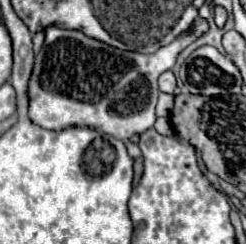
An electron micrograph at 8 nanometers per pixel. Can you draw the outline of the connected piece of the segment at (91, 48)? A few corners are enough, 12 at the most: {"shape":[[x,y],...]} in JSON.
{"shape":[[46,27],[30,119],[130,139],[158,77],[208,29],[152,55]]}

